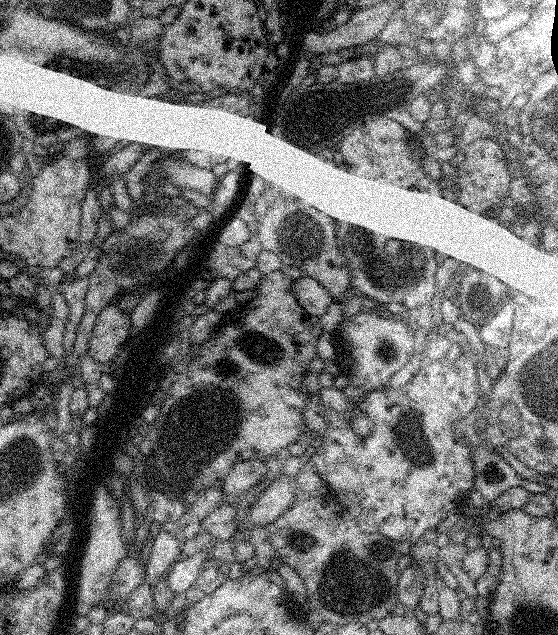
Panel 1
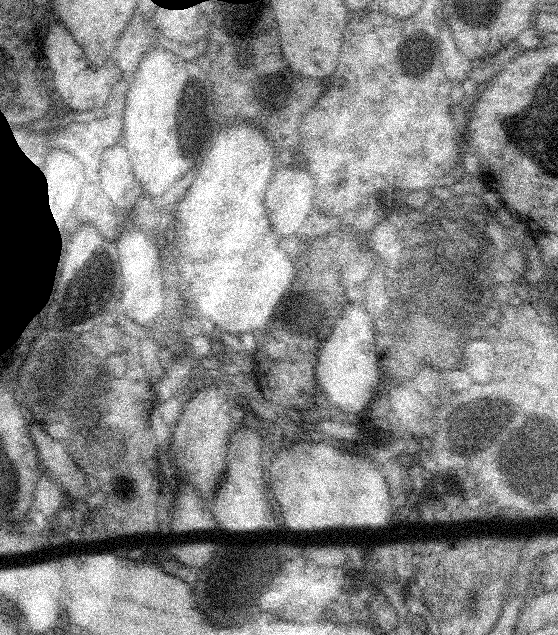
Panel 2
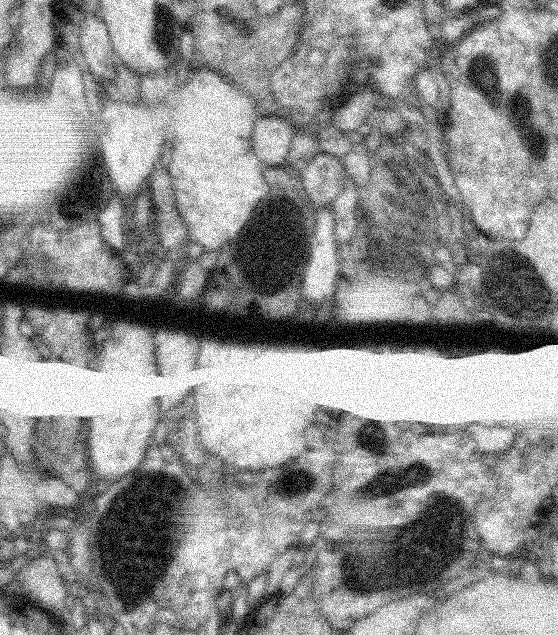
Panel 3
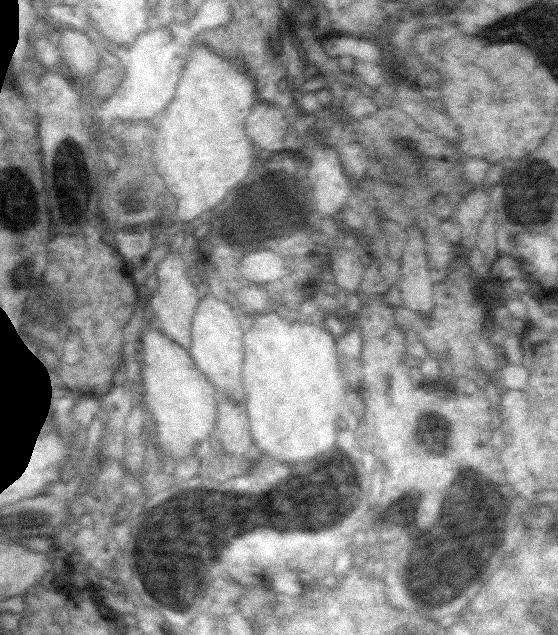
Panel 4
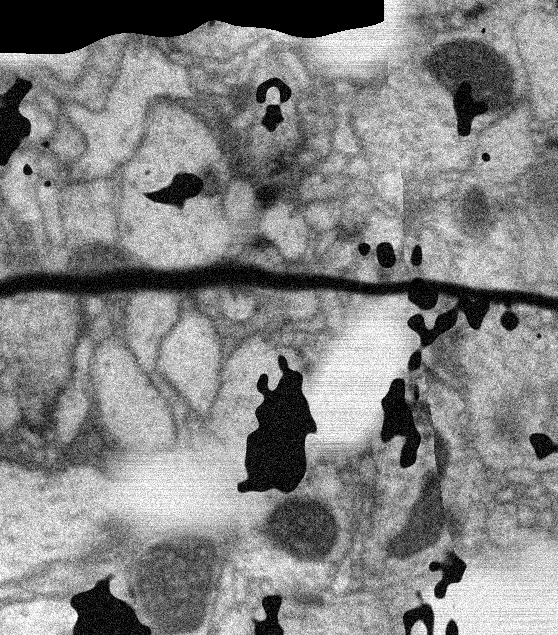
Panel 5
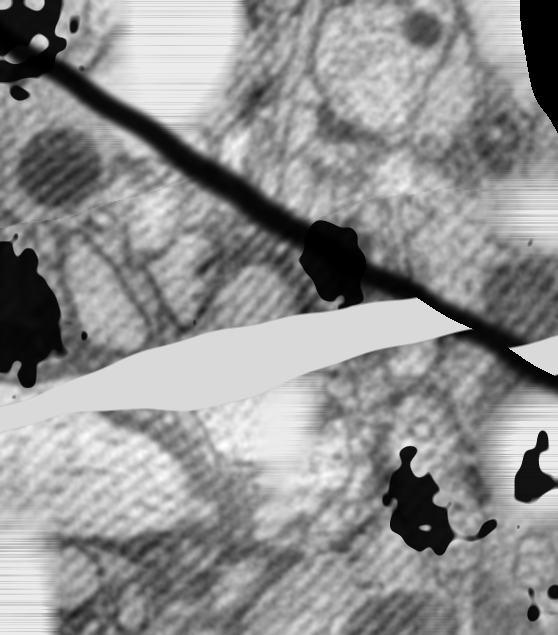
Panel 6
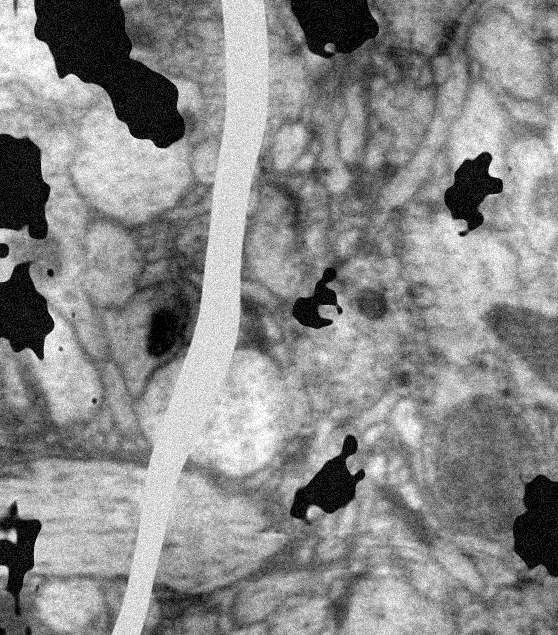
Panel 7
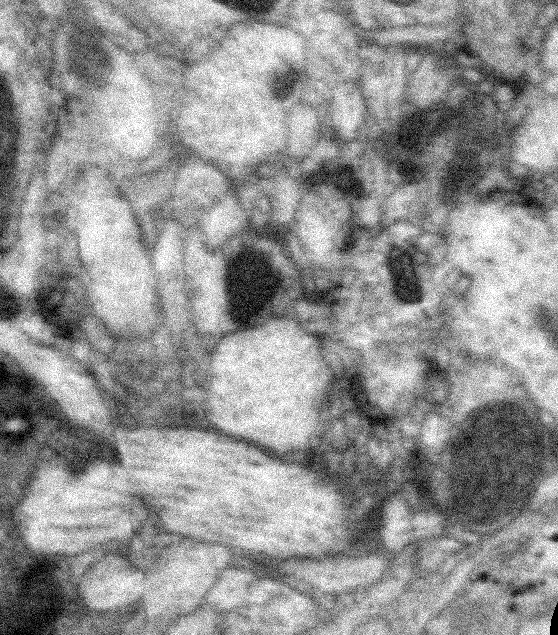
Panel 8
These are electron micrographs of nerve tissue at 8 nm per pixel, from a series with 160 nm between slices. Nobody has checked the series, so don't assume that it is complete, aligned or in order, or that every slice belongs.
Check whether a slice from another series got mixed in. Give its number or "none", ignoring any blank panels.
1

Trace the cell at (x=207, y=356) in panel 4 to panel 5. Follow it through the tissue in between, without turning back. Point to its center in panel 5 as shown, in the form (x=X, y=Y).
(x=192, y=355)

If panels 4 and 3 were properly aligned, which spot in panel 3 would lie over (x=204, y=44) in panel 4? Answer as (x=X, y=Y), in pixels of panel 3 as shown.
(x=215, y=57)

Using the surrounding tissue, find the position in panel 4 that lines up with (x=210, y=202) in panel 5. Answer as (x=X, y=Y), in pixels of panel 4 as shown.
(x=243, y=121)

